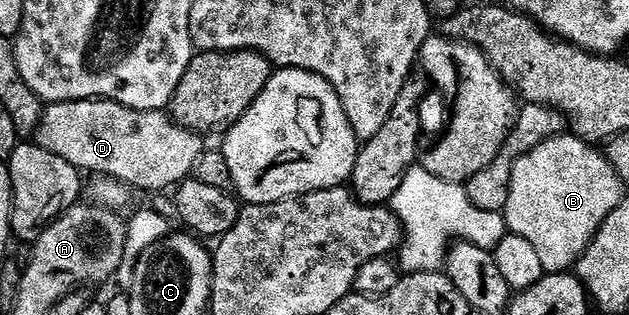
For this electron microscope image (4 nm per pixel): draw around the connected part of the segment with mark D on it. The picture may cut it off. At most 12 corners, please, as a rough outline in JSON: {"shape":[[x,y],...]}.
{"shape":[[56,101],[38,145],[84,174],[171,191],[204,138],[166,112]]}

